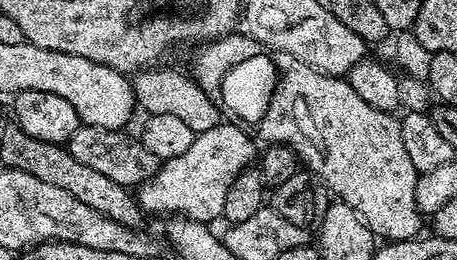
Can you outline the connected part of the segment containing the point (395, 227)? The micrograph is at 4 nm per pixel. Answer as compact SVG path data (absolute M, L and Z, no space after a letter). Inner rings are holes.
M284 56L279 69L279 80L269 109L261 118L259 139L273 144L287 144L296 153L299 163L312 175L317 176L335 199L349 204L359 216L363 216L366 226L373 236L385 241L411 240L419 237L422 213L416 204L416 177L418 175L406 146L402 143L400 120L391 112L383 112L358 94L347 79L327 76L293 56Z

